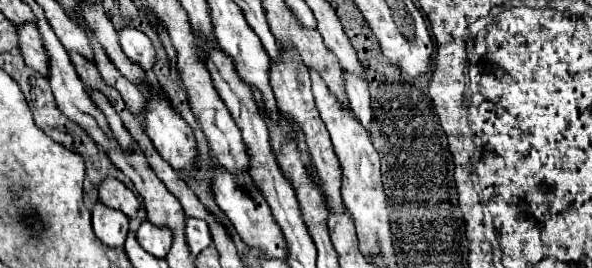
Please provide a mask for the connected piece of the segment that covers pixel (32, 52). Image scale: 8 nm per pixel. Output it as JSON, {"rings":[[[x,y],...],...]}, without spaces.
{"rings":[[[17,25],[19,33],[19,51],[25,59],[25,63],[35,69],[41,75],[47,75],[49,71],[49,59],[43,49],[43,43],[39,39],[37,27],[35,25]]]}

